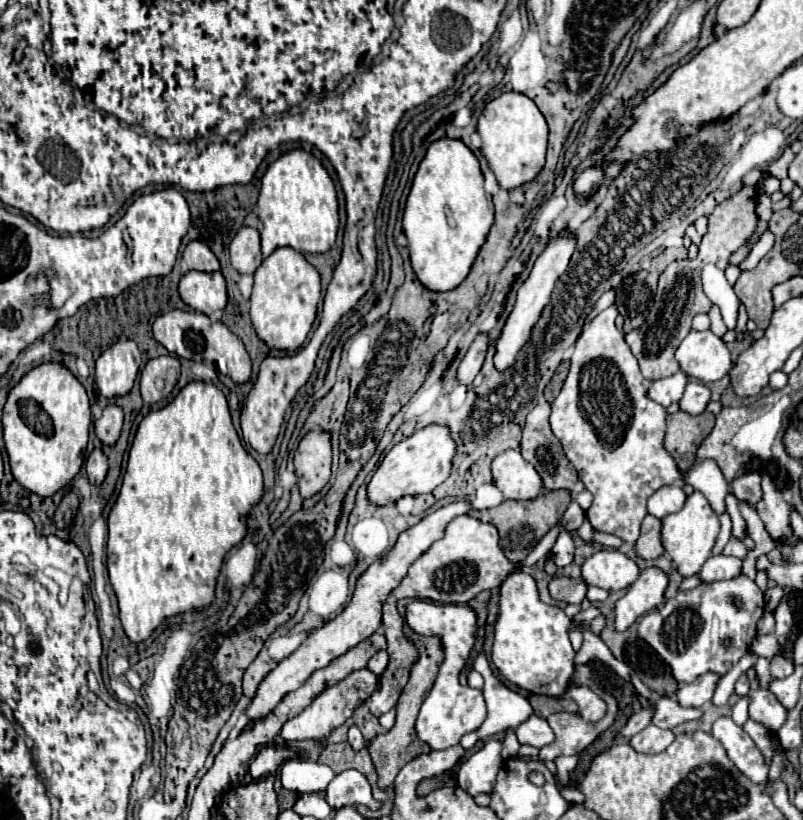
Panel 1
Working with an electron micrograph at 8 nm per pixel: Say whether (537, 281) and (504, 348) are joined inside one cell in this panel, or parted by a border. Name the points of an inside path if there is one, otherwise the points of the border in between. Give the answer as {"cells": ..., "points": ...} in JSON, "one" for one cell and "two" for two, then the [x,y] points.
{"cells":"one","points":[[524,315]]}

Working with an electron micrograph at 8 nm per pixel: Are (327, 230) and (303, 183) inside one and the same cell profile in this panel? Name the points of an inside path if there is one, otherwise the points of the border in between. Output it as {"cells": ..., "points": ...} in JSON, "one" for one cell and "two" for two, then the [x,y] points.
{"cells":"one","points":[[317,207]]}

